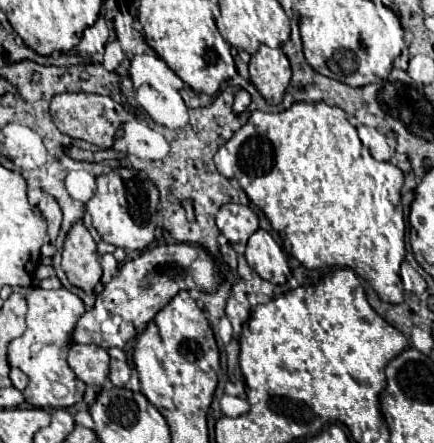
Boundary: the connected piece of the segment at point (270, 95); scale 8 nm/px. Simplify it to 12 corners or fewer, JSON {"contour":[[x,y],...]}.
{"contour":[[262,46],[250,60],[250,80],[270,104],[282,102],[290,62]]}

